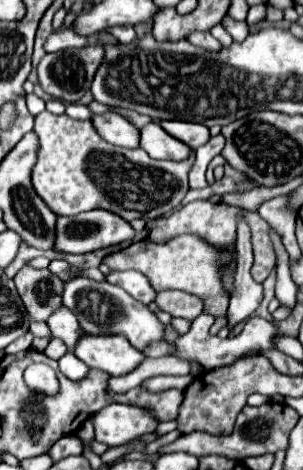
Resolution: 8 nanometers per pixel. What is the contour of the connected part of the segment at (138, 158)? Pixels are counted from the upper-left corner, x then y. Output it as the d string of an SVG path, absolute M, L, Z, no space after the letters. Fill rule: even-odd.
M43 110L41 114L35 116L33 130L37 132L39 142L41 142L39 158L37 158L37 164L31 174L33 188L57 216L73 216L73 214L79 214L85 210L103 208L103 210L123 216L127 222L131 222L135 218L149 220L149 218L165 216L167 212L175 210L189 190L187 174L193 166L195 156L191 156L189 160L181 160L181 162L155 160L141 148L129 150L129 148L119 148L119 146L105 142L99 136L99 132L95 130L95 126L91 124L91 120L73 120L65 114L55 116L47 110Z

